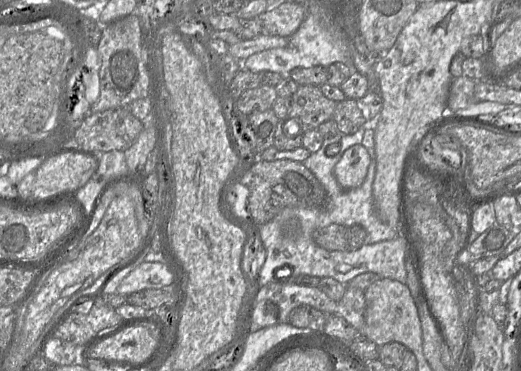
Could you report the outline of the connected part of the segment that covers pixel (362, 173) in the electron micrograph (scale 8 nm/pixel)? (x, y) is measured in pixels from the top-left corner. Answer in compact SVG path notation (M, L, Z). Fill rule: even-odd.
M363 145L349 147L334 167L340 187L344 190L359 187L365 180L370 161L370 155Z

